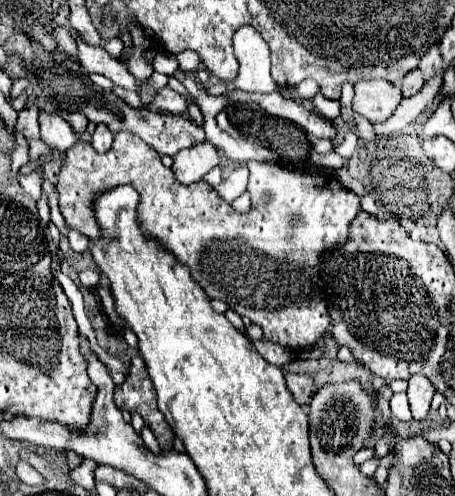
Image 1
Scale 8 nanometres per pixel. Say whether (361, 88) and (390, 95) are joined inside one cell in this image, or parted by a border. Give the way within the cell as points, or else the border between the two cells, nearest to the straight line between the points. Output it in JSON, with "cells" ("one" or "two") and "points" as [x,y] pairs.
{"cells":"one","points":[[376,92]]}

